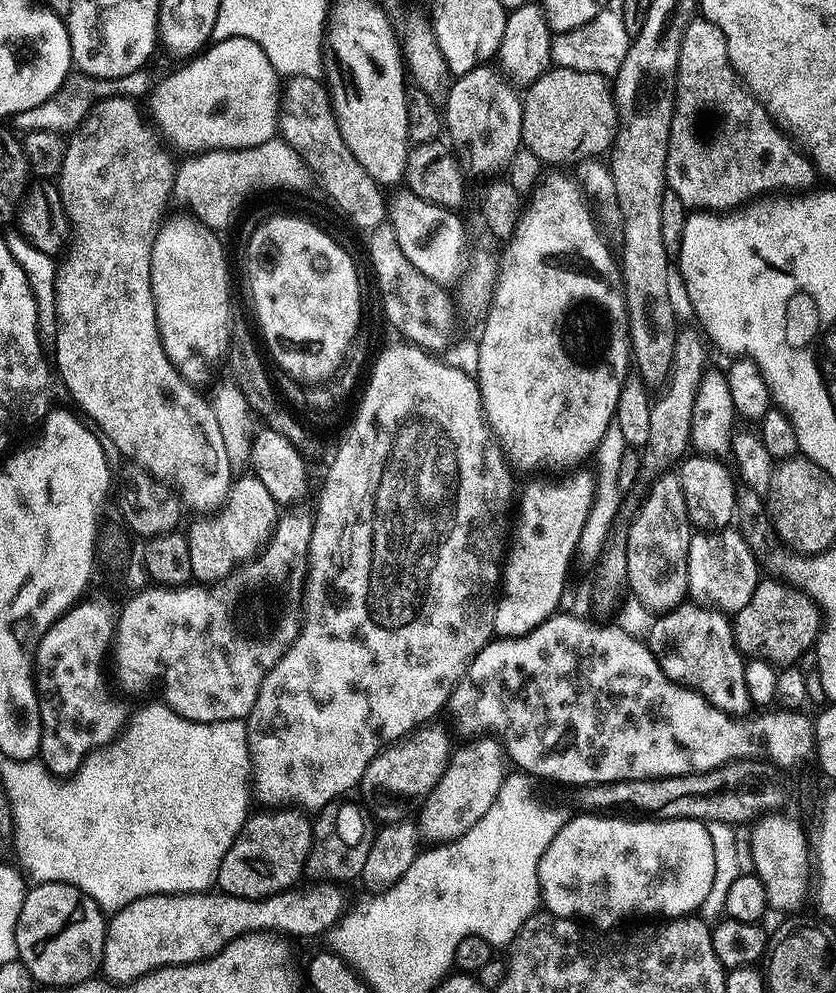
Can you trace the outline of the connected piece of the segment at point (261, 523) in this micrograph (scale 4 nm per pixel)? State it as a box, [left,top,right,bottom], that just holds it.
[187,476,278,582]

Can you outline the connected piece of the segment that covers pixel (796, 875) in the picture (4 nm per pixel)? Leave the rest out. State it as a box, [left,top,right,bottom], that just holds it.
[751,814,814,914]

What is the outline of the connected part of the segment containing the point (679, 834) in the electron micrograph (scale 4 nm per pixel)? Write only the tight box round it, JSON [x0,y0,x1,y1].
[538,814,714,930]

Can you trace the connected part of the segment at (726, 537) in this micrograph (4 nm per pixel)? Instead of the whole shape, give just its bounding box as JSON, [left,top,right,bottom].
[688,527,762,614]

